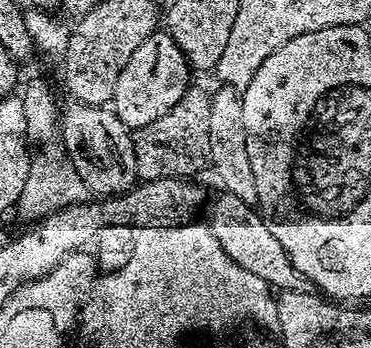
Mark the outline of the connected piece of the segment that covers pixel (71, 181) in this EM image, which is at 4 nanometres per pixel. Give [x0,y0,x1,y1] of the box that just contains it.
[16,80,88,222]

